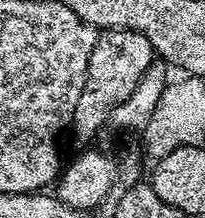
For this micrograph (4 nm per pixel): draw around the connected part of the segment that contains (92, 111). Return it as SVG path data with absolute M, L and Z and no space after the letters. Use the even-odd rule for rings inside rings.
M112 28L99 35L96 46L92 46L92 54L88 58L88 74L84 94L80 94L80 102L76 102L76 114L72 121L72 132L78 136L94 136L102 128L102 123L107 123L113 108L121 104L133 92L134 87L140 82L151 64L155 63L156 53L154 47L148 42L144 34L134 32L131 28Z

